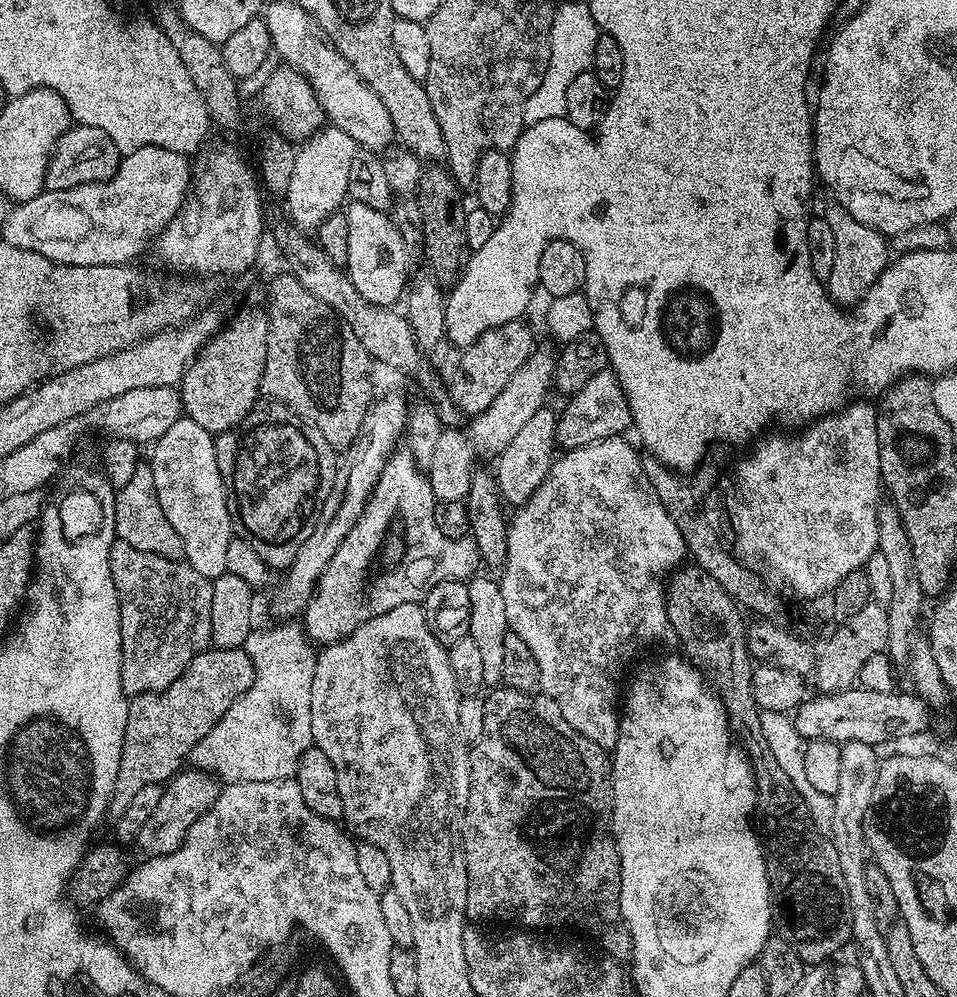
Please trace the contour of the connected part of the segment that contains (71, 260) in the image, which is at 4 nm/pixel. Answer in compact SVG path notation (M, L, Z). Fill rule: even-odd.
M142 146L136 152L129 152L121 159L118 170L113 174L112 179L102 182L90 182L82 186L74 186L66 190L47 190L40 192L34 198L21 200L13 207L12 213L8 215L8 221L2 226L2 238L10 246L16 246L22 250L30 250L34 254L42 254L42 258L50 258L56 264L69 264L70 266L110 266L111 264L132 264L143 254L149 251L150 245L159 236L162 229L169 224L180 212L186 197L190 192L190 185L194 179L193 165L188 165L189 157L182 152L166 150L162 146Z

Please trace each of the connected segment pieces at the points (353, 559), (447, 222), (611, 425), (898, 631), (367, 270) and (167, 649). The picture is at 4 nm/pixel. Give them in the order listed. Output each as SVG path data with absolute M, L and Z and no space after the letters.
M408 450L397 451L389 459L388 463L384 465L384 474L381 476L379 484L374 486L368 505L364 507L363 514L360 515L358 522L350 530L350 534L346 534L346 538L342 538L342 546L338 546L338 550L334 550L334 558L330 558L330 566L326 566L320 583L316 585L315 594L310 598L310 602L304 607L302 613L302 627L307 632L308 639L312 641L313 645L323 646L338 642L342 638L349 636L354 630L358 630L358 626L370 622L370 618L378 618L378 614L386 614L386 610L394 610L394 606L420 604L424 597L430 594L430 590L434 590L434 586L438 586L438 582L446 582L447 580L467 581L477 575L479 568L476 567L481 567L482 561L480 559L480 551L476 548L475 540L471 538L462 540L446 538L446 534L442 534L442 530L432 532L432 524L428 524L428 520L416 520L416 528L412 528L412 476L408 476L408 464L415 463L416 459L413 458L411 451Z
M432 162L421 167L420 181L414 202L422 210L422 230L424 231L424 255L432 266L431 275L437 284L452 286L464 272L468 262L470 249L466 242L466 214L468 208L464 204L461 185L447 167L440 162Z
M611 370L594 375L582 390L570 396L568 405L556 418L556 443L561 449L581 448L611 436L624 436L633 427L632 411L626 394Z
M891 502L881 503L878 514L878 534L880 538L878 551L887 559L891 571L891 583L894 585L893 598L886 605L890 618L890 638L886 655L893 665L904 666L912 655L912 641L917 635L916 627L920 624L920 611L924 608L926 597L922 590L922 582L918 582L918 570L914 562L914 554L910 550L908 532L904 528L895 504Z
M349 203L346 215L350 222L350 250L346 271L354 287L368 302L378 305L395 305L395 300L405 295L410 284L408 263L410 257L398 226L387 211L379 212L374 206Z
M115 540L110 550L110 574L114 578L114 590L118 594L118 602L120 603L120 629L122 630L120 677L122 678L122 690L125 696L129 698L140 696L144 692L161 692L166 690L166 686L170 686L170 682L174 682L174 678L181 676L186 670L186 666L190 666L193 658L205 652L211 645L210 606L214 602L212 581L207 580L202 574L198 574L198 570L194 570L187 562L167 560L158 554L146 554L146 550L134 550L134 546L130 546L130 542L122 542L121 540Z

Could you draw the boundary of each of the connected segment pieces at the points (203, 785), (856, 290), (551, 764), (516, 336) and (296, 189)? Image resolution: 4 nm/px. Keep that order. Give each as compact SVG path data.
M181 770L163 785L163 790L158 810L154 810L154 814L150 814L146 826L142 826L142 830L138 830L134 841L134 847L136 847L141 861L155 856L168 856L178 846L182 846L190 826L194 826L194 822L198 822L198 818L202 818L202 814L206 814L206 810L210 810L210 806L214 806L221 785L216 777L208 772Z
M832 206L826 213L830 230L834 230L834 274L826 282L828 295L841 306L855 306L868 295L890 263L890 244L881 232L858 222L848 211Z
M503 686L491 689L487 695L483 697L484 717L482 718L482 738L478 738L471 745L468 758L470 762L470 798L466 806L464 825L460 831L460 841L464 847L464 861L466 862L466 874L468 875L468 893L466 894L467 919L472 922L480 922L476 920L501 920L502 923L508 924L504 926L519 926L524 930L560 928L563 924L569 924L572 928L581 928L582 931L589 932L596 939L597 946L595 945L595 947L603 955L611 956L612 959L621 962L627 961L632 954L632 935L628 933L628 927L624 924L622 910L620 909L620 859L618 858L618 850L616 849L616 837L612 834L612 765L609 753L605 749L599 748L594 742L590 742L590 738L582 738L582 734L578 734L578 730L574 730L574 726L570 726L570 722L566 722L566 718L562 718L562 710L558 710L558 702L554 702L548 696L535 692L523 692L522 690L514 690L513 688Z
M509 318L502 326L494 326L494 330L488 330L486 334L477 338L469 348L463 349L459 353L460 361L457 362L456 369L452 372L452 381L448 384L448 392L452 395L453 402L465 412L465 417L477 416L482 410L486 410L486 406L490 406L490 402L494 402L494 398L498 398L498 394L502 394L506 382L510 382L510 378L514 378L514 373L524 365L526 358L530 358L533 347L531 330L522 321Z
M331 126L321 128L299 147L293 177L284 193L290 214L288 218L295 227L305 232L315 231L322 226L322 222L326 222L326 218L341 211L342 205L349 199L350 166L354 163L357 150L358 146L350 134Z

